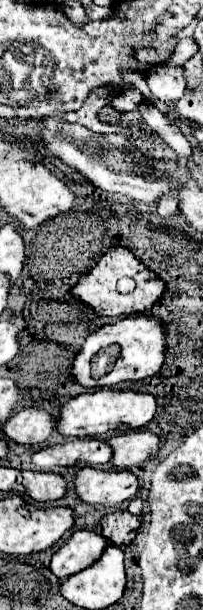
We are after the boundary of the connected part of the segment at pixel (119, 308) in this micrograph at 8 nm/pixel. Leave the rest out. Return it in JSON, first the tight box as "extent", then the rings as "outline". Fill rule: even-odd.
{"extent":[71,246,165,316],"outline":[[[115,246],[111,248],[105,256],[99,258],[99,262],[91,268],[89,274],[85,274],[73,288],[71,294],[75,298],[79,298],[81,302],[89,304],[99,316],[127,316],[127,314],[135,314],[135,312],[145,312],[149,310],[163,294],[165,294],[165,282],[153,272],[149,270],[129,248],[125,246]],[[129,276],[135,280],[135,290],[129,294],[121,294],[117,290],[117,282]]]}

